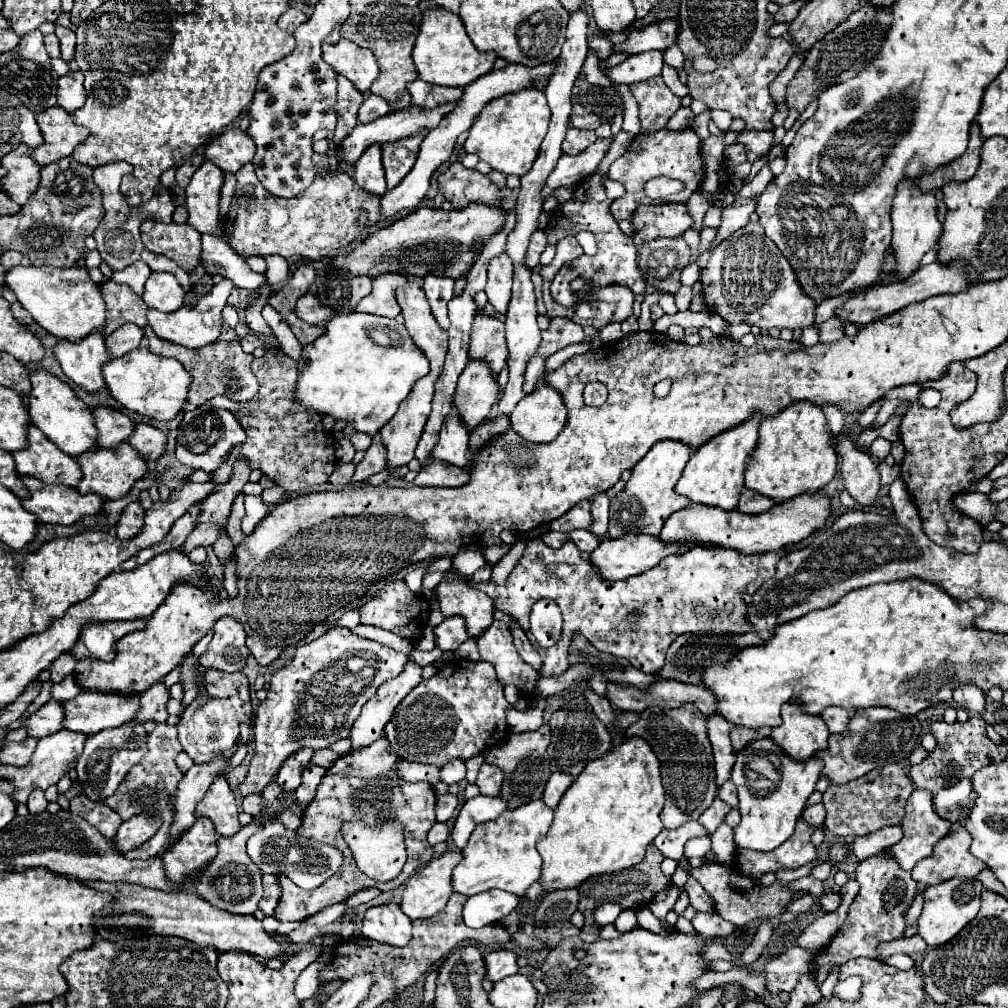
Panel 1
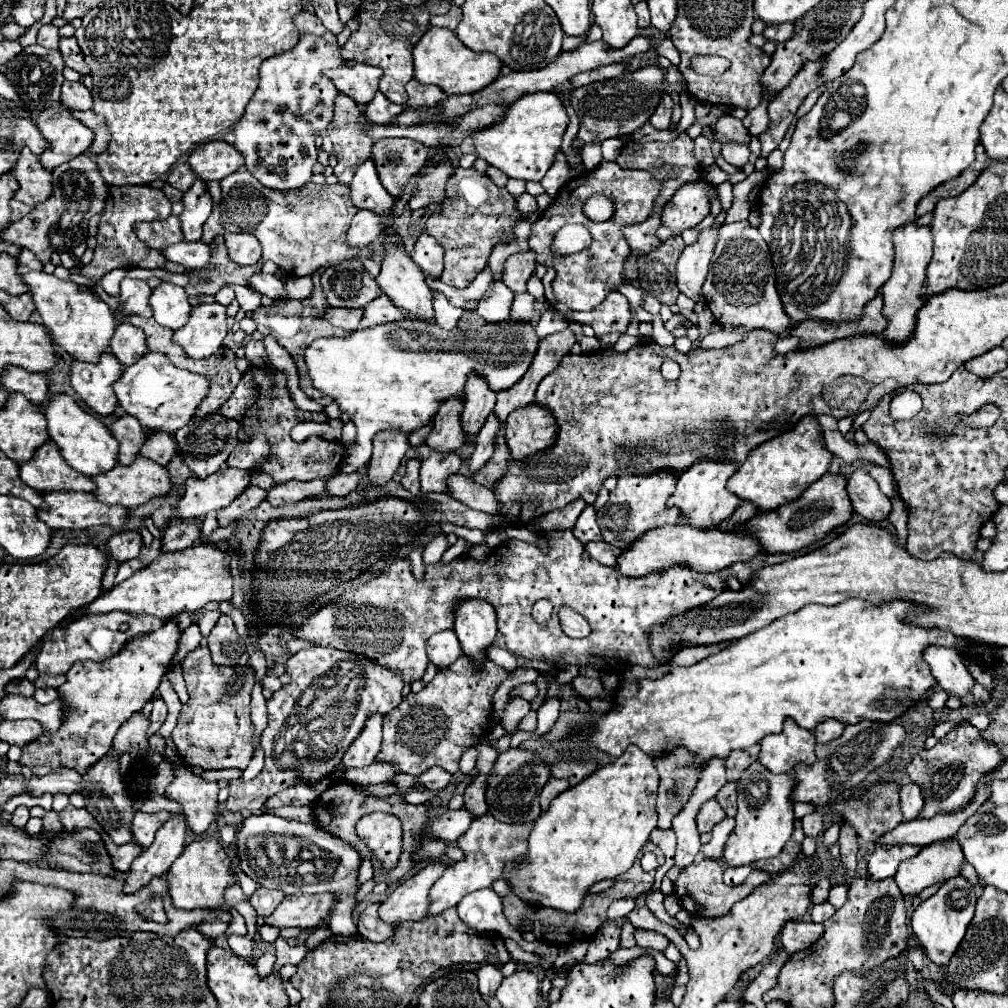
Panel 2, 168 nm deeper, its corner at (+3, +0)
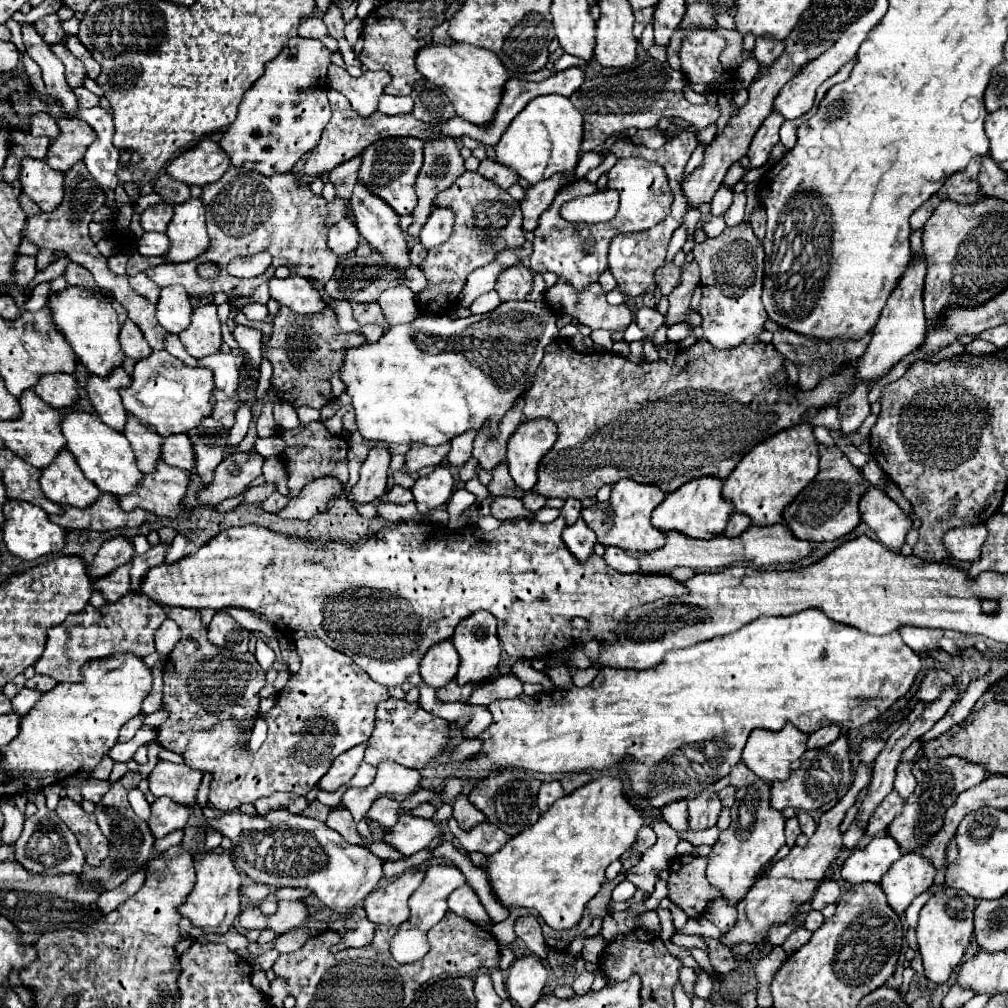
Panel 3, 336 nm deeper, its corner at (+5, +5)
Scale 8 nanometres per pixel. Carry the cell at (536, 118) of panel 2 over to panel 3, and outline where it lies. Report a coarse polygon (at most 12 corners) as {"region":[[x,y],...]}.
{"region":[[562,95],[532,99],[494,145],[530,183],[574,179],[582,115]]}

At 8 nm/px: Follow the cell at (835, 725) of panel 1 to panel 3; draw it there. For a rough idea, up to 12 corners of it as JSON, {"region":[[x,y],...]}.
{"region":[[838,725],[822,727],[808,737],[808,749],[824,747],[840,735]]}

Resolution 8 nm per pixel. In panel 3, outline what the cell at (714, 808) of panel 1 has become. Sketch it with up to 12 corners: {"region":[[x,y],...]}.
{"region":[[714,791],[688,799],[690,829],[716,825],[722,805]]}

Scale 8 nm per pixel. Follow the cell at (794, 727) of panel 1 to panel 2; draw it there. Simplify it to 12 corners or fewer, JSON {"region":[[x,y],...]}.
{"region":[[786,718],[760,740],[758,762],[772,774],[816,762],[814,734]]}

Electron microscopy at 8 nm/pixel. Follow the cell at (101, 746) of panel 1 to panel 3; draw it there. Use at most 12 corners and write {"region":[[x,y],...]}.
{"region":[[118,781],[96,803],[110,843],[102,867],[80,877],[118,887],[152,853],[146,821],[136,817]]}

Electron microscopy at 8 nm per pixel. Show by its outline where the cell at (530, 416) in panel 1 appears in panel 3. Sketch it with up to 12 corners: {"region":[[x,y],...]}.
{"region":[[550,419],[518,425],[506,463],[522,491],[536,483],[536,467],[554,445]]}

